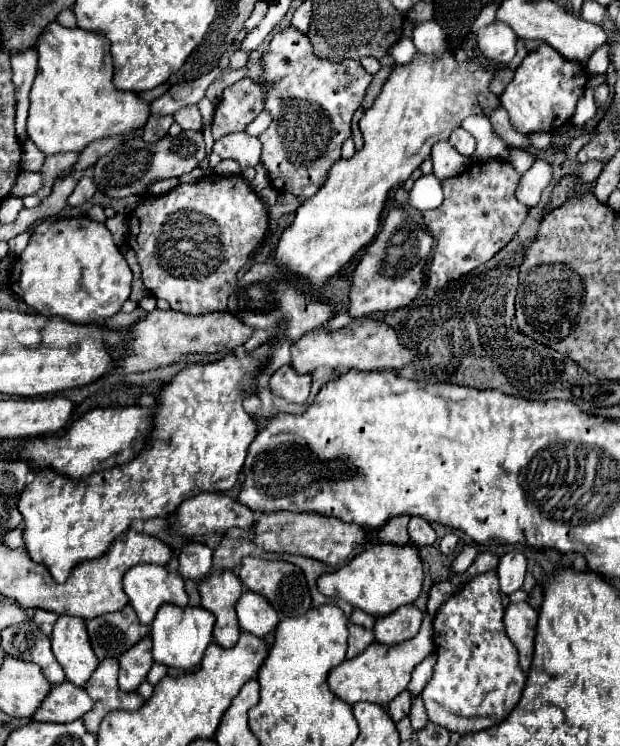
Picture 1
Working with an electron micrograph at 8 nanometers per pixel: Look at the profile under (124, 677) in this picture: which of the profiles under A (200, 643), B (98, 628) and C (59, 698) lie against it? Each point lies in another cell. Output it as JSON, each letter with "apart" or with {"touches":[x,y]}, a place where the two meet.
{"A":{"touches":[151,648]},"B":{"touches":[132,645]},"C":"apart"}

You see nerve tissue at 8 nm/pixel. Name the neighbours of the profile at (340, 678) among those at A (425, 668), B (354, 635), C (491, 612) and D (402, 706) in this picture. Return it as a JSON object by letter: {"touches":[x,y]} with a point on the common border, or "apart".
{"A":{"touches":[417,664]},"B":{"touches":[361,652]},"C":{"touches":[432,633]},"D":{"touches":[396,695]}}

